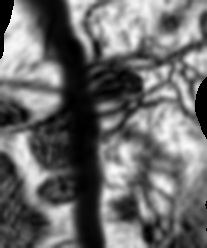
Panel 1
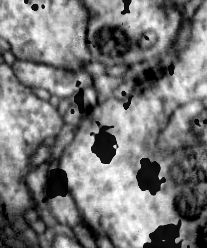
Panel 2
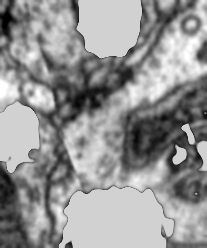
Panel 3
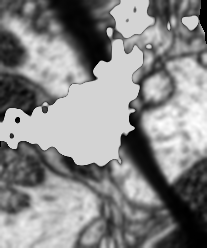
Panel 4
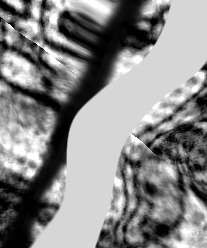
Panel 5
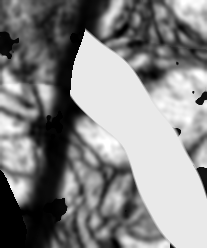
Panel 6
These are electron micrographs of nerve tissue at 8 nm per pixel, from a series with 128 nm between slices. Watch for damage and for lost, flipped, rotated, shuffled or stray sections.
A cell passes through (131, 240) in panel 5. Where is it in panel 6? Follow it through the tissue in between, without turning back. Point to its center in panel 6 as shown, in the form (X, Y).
(94, 185)

